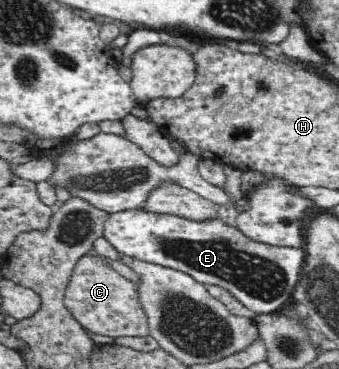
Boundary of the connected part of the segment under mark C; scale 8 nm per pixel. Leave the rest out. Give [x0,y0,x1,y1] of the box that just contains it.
[64,255,149,337]

